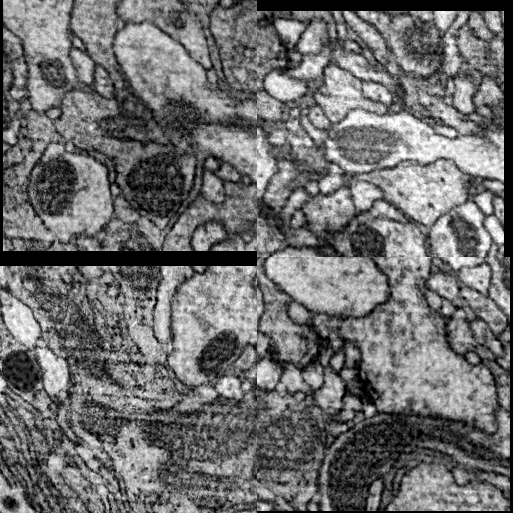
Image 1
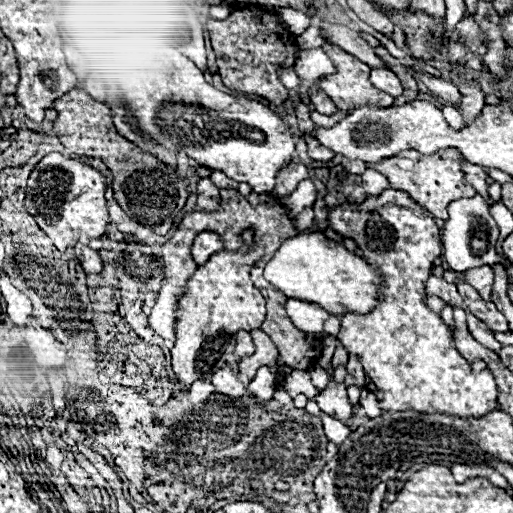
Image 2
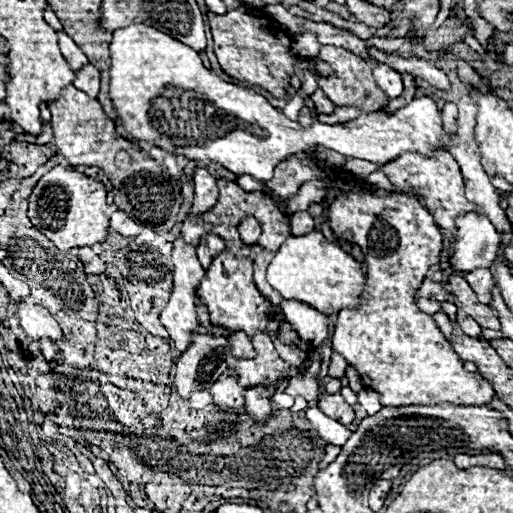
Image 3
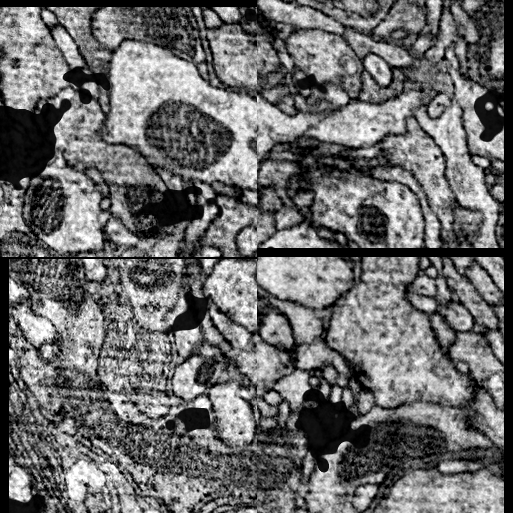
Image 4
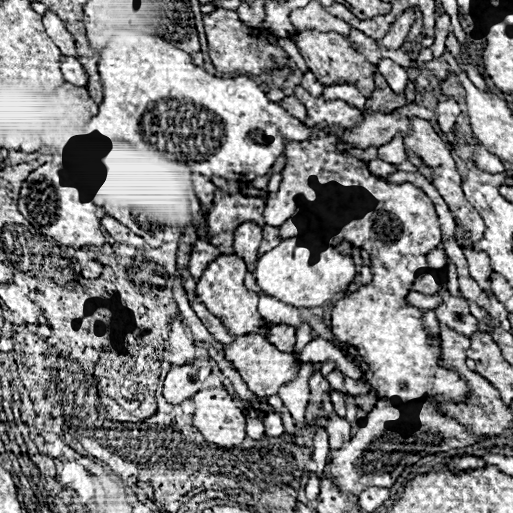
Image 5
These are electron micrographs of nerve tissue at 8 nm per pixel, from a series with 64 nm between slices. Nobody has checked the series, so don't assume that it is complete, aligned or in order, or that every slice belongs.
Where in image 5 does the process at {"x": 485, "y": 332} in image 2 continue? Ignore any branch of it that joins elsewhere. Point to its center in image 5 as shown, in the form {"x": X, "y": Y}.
{"x": 455, "y": 312}

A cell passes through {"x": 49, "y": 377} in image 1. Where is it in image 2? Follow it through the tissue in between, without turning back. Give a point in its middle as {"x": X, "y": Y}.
{"x": 48, "y": 353}

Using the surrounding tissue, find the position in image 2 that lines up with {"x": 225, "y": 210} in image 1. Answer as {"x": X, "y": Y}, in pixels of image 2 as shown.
{"x": 223, "y": 216}

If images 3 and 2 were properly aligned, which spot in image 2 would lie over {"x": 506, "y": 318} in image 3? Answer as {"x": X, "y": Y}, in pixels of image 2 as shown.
{"x": 512, "y": 318}

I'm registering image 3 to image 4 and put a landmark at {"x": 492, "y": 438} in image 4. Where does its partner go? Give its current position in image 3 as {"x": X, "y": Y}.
{"x": 504, "y": 433}

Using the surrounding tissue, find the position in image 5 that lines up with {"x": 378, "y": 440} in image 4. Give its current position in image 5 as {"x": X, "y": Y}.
{"x": 386, "y": 442}

